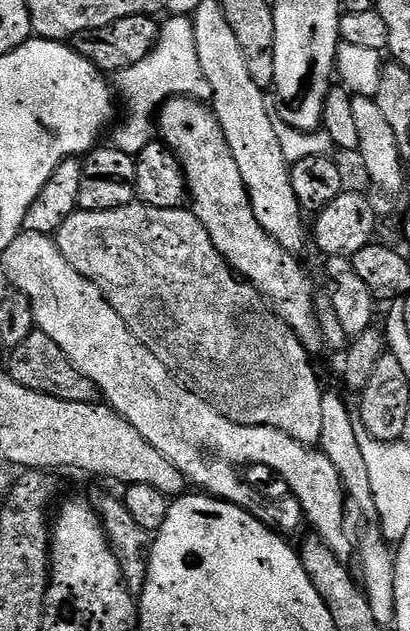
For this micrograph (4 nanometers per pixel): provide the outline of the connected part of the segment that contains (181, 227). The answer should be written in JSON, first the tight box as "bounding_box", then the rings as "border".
{"bounding_box":[54,204,324,448],"border":[[[133,204],[113,210],[77,209],[76,213],[70,216],[70,220],[66,220],[66,224],[62,224],[60,231],[54,235],[54,241],[56,247],[62,252],[62,256],[66,256],[68,263],[78,272],[82,272],[82,276],[86,276],[86,280],[90,280],[104,293],[105,300],[112,305],[114,312],[118,312],[118,316],[122,316],[126,328],[130,328],[130,332],[134,332],[136,339],[146,348],[150,348],[150,352],[154,352],[154,356],[158,356],[158,360],[162,360],[162,364],[179,380],[182,386],[190,392],[194,392],[194,396],[206,400],[206,404],[210,404],[210,408],[214,408],[219,414],[226,416],[226,420],[230,420],[234,424],[278,428],[282,432],[286,432],[286,436],[298,440],[303,446],[309,448],[315,447],[319,443],[322,436],[324,390],[322,385],[320,386],[320,378],[316,375],[311,360],[308,359],[311,358],[310,352],[298,340],[294,331],[283,322],[279,314],[272,309],[264,295],[251,282],[241,278],[233,270],[228,260],[222,256],[222,252],[218,252],[218,248],[214,248],[214,240],[210,240],[210,232],[206,232],[206,228],[191,209],[171,210],[143,204]]]}

